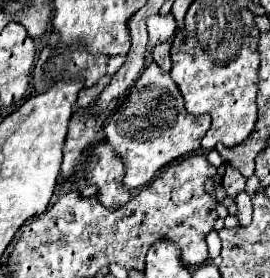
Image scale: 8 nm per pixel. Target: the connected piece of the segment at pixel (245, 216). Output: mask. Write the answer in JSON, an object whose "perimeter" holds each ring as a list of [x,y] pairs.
{"perimeter":[[[239,192],[237,198],[235,198],[235,204],[237,204],[237,218],[241,222],[241,226],[247,226],[251,222],[251,196],[247,192]]]}

